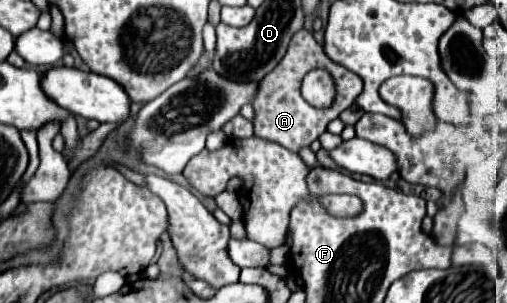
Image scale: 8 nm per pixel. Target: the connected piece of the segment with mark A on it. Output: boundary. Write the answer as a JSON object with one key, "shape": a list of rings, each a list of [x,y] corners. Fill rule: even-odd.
{"shape":[[[300,29],[294,35],[294,39],[290,41],[288,53],[280,61],[280,65],[274,67],[274,71],[270,71],[262,79],[262,89],[258,91],[256,99],[252,101],[252,107],[256,111],[254,135],[268,139],[268,141],[274,141],[274,143],[280,143],[286,149],[300,153],[300,149],[310,147],[310,143],[316,141],[326,131],[328,123],[334,121],[344,109],[348,109],[360,93],[362,93],[362,79],[356,73],[348,71],[346,67],[334,63],[330,57],[326,57],[324,49],[314,41],[312,33],[306,29]],[[316,67],[324,67],[336,81],[336,101],[328,109],[314,109],[300,95],[302,77]]]}

